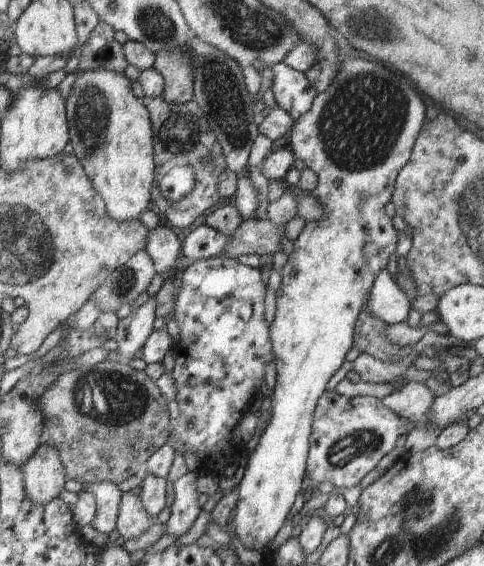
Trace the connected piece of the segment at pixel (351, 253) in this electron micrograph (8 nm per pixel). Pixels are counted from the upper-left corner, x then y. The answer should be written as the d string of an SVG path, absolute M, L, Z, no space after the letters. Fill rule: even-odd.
M348 58L348 60L341 61L341 67L336 73L335 80L330 83L330 86L326 87L321 93L317 93L314 97L310 110L307 110L302 116L297 117L294 124L291 126L289 132L290 142L288 145L296 158L304 160L304 164L306 164L312 172L316 173L318 182L316 188L313 190L313 194L323 206L323 215L320 220L308 221L305 224L303 232L300 232L300 236L294 241L293 250L288 255L288 260L284 268L279 272L281 274L281 285L279 293L276 295L275 319L269 328L269 337L272 341L273 353L275 356L273 358L273 363L276 364L277 376L275 388L268 404L272 416L267 427L261 434L258 445L255 450L250 453L248 458L248 463L243 472L241 483L238 486L239 497L230 522L230 528L236 532L245 548L258 550L272 542L277 532L285 523L286 516L288 516L288 513L292 510L292 506L294 506L294 502L296 502L296 496L298 496L299 492L302 492L302 480L304 480L304 477L307 475L305 470L309 453L309 438L317 400L324 394L326 384L328 384L330 378L338 372L338 368L344 364L346 355L354 345L353 336L354 329L357 326L357 318L367 304L367 299L369 298L377 274L380 273L382 269L386 269L390 256L392 256L393 252L397 252L399 236L397 230L394 229L392 225L392 219L386 214L385 208L386 204L391 201L398 173L409 161L416 137L419 135L426 121L424 120L424 110L426 110L426 108L424 108L424 102L420 100L420 96L414 92L414 88L408 84L408 80L406 80L404 76L400 76L400 74L396 74L396 72L392 72L392 70L388 70L388 68L384 68L382 64L376 64L376 62L370 62L370 60L364 60L364 58Z

